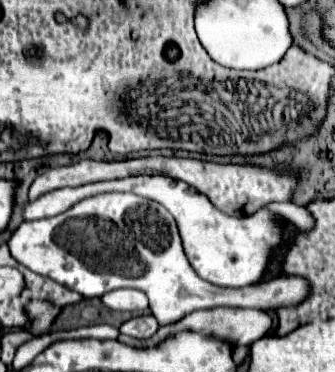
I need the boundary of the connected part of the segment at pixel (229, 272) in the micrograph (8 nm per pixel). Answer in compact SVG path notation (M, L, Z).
M136 175L136 177L88 183L80 187L60 187L28 203L24 209L24 219L34 221L34 219L60 215L68 211L72 205L76 205L78 201L82 201L84 197L92 197L106 191L132 191L152 201L160 201L174 215L178 223L182 245L190 263L194 265L194 271L204 281L218 287L248 287L252 283L258 283L264 277L272 253L282 243L284 229L286 229L286 219L280 213L274 213L270 209L260 209L246 217L232 217L216 209L210 203L210 199L198 193L194 187L166 175Z

